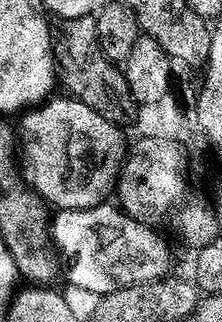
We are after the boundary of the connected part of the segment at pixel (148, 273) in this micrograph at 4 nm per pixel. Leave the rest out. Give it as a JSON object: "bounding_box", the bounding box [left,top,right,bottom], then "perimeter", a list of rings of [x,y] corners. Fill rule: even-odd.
{"bounding_box":[48,202,170,296],"perimeter":[[[101,202],[94,207],[59,209],[48,232],[57,253],[66,260],[66,278],[74,287],[93,296],[113,293],[126,286],[161,279],[170,264],[167,242],[147,223],[127,216],[115,205]]]}

